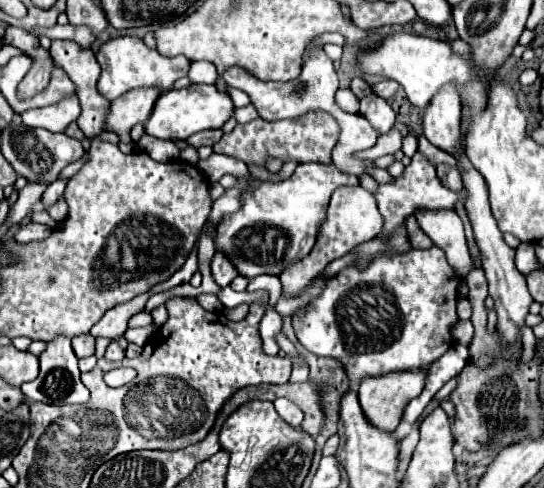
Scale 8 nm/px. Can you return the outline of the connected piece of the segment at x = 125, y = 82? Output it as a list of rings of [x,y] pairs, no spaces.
[[[139,37],[109,39],[99,47],[99,51],[95,53],[95,59],[101,65],[97,89],[109,101],[117,99],[119,95],[123,95],[131,89],[139,89],[139,87],[159,87],[163,91],[169,91],[177,79],[187,75],[189,65],[191,65],[191,61],[183,55],[179,55],[179,57],[159,55],[157,49],[149,49],[143,43],[143,39],[139,39]]]

